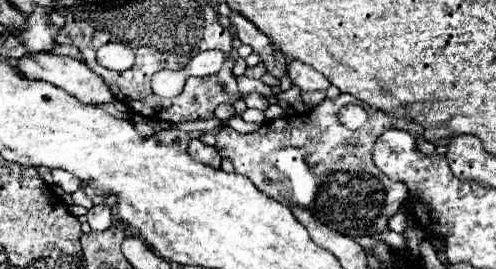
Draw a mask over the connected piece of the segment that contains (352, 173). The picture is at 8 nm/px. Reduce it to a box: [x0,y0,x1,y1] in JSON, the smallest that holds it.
[217,93,423,237]

